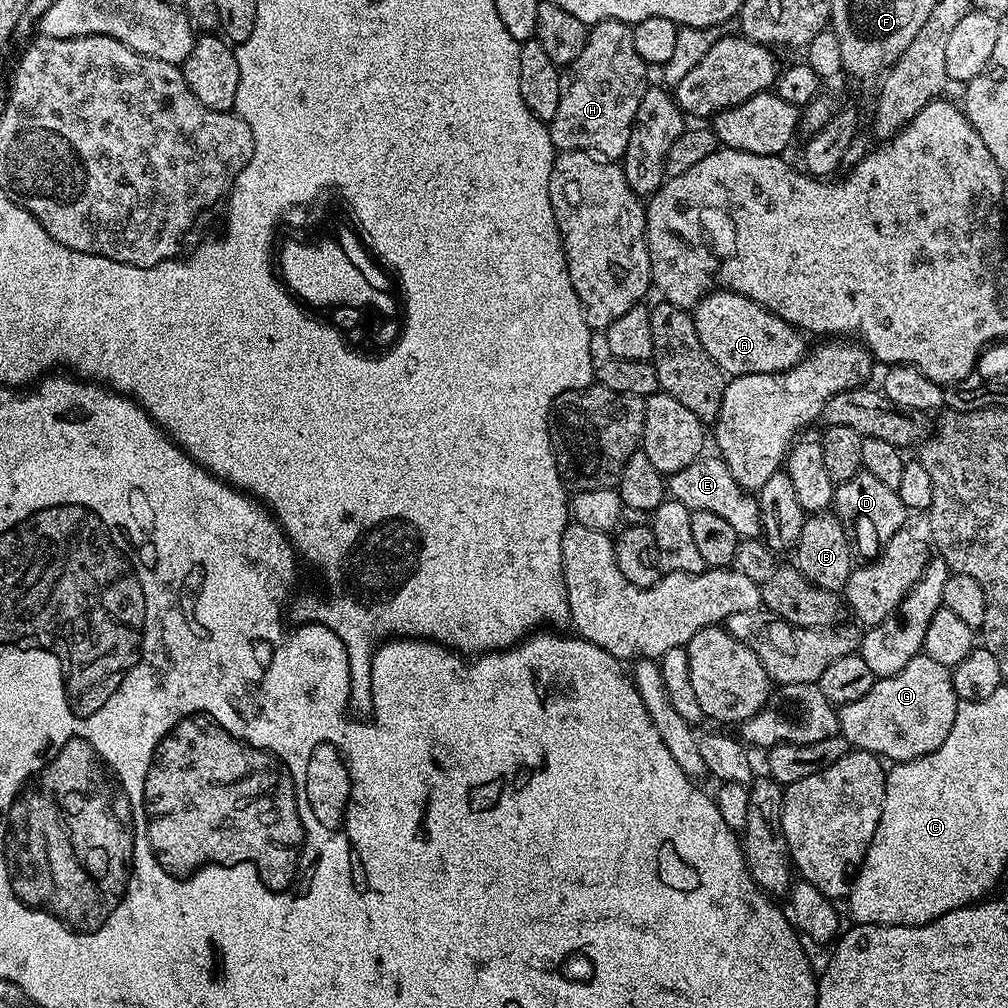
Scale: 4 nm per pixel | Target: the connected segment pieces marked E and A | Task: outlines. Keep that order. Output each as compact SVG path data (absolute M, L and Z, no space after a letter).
M701 455L700 459L690 462L690 466L682 466L682 470L667 477L667 495L673 500L682 502L693 512L709 512L718 514L718 518L726 518L726 522L730 522L730 526L734 526L734 530L741 538L759 537L762 529L757 497L741 488L734 478L734 474L730 474L726 462L721 460L719 455L708 455Z
M737 292L708 293L697 302L692 321L698 330L698 339L706 346L706 354L729 377L789 372L806 355L805 337L797 329Z

